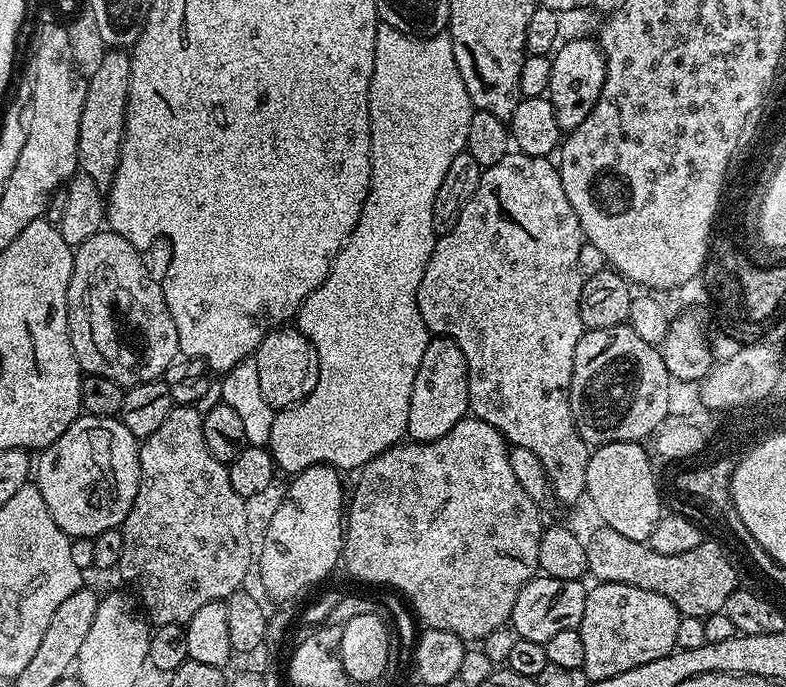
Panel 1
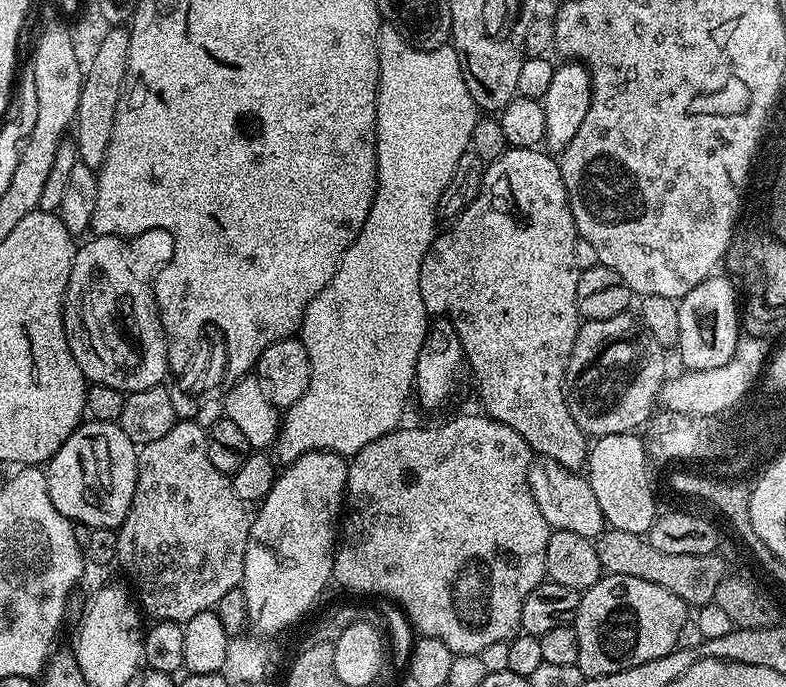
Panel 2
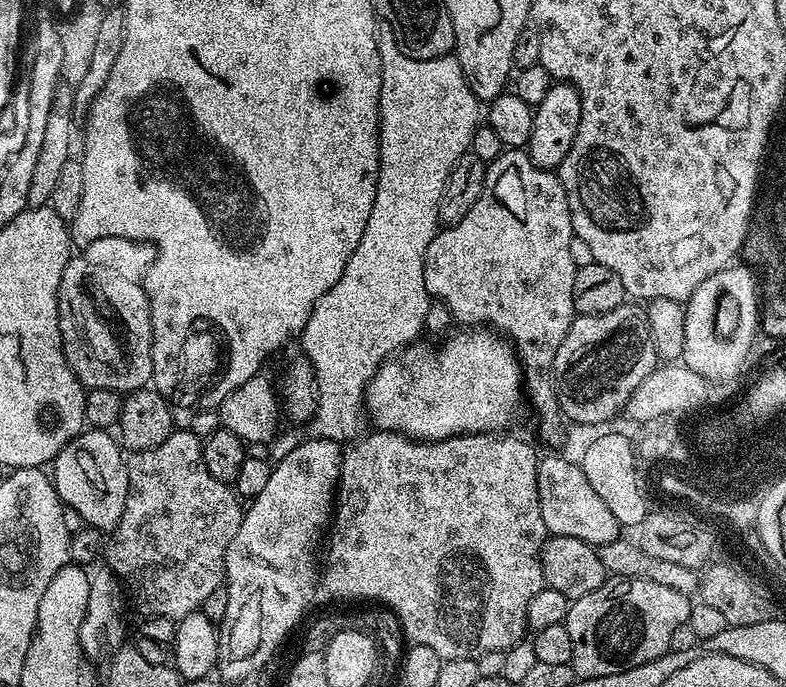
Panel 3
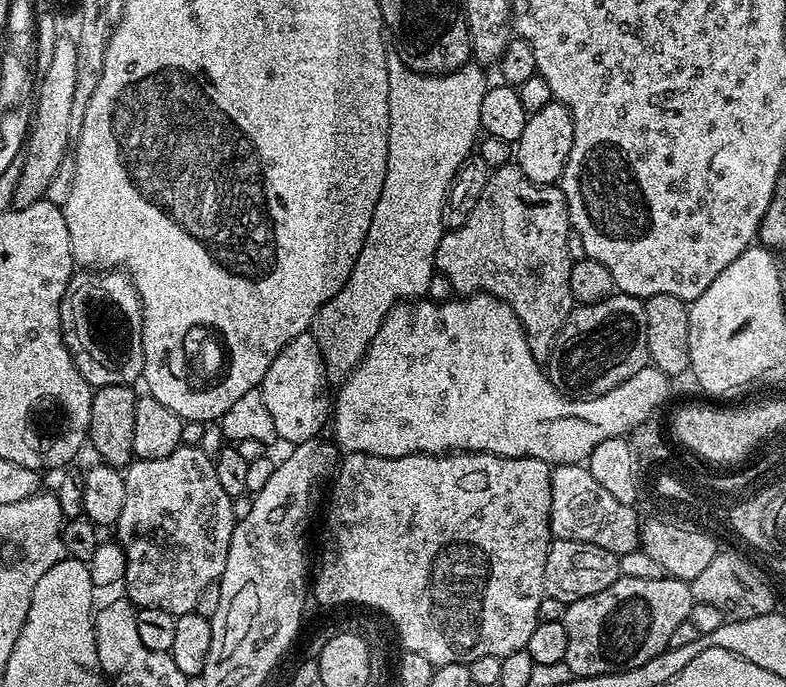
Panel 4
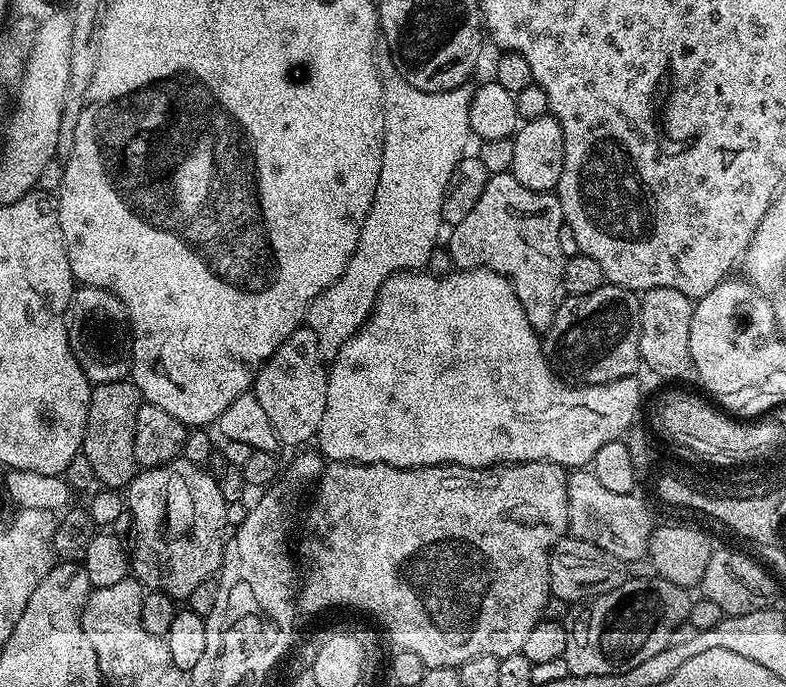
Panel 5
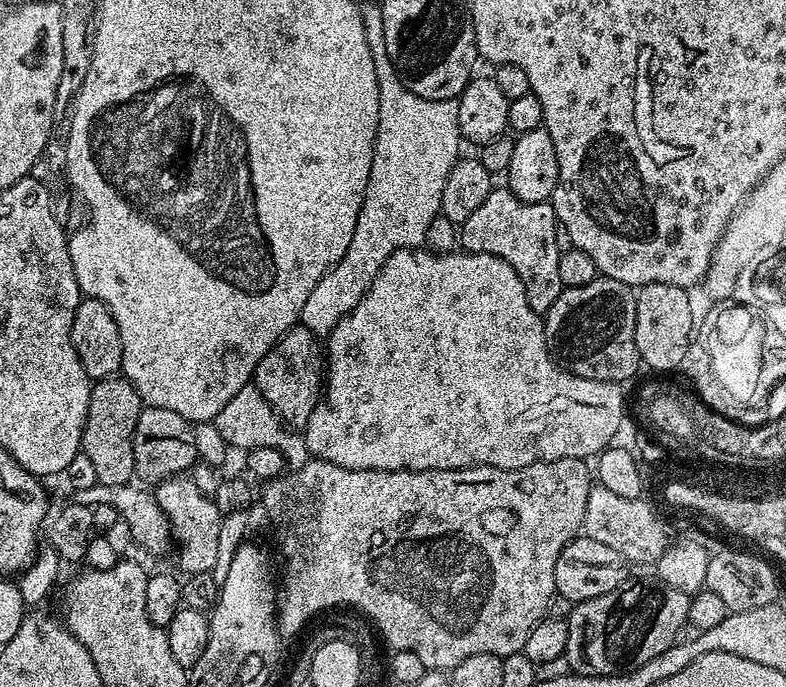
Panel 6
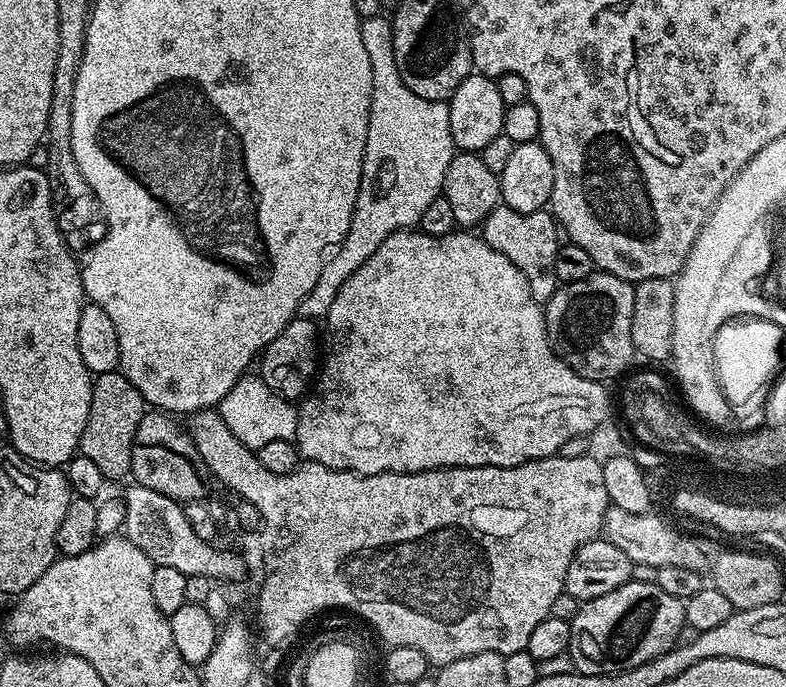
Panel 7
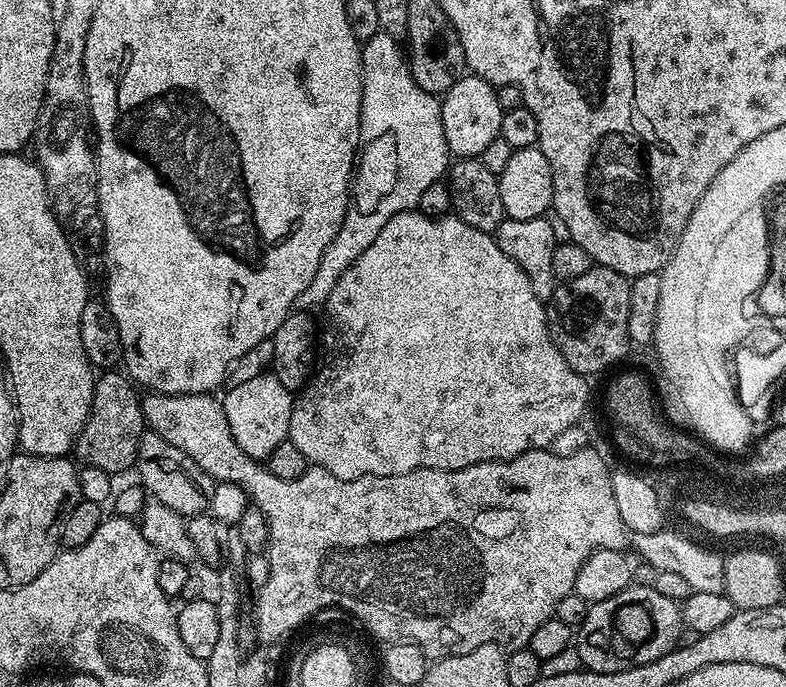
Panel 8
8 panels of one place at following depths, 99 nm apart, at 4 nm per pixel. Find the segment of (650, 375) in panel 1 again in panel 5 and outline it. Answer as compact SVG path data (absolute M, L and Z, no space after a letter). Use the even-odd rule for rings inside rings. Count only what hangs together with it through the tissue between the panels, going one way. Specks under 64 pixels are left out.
M607 282L591 294L565 295L546 333L546 355L561 377L577 385L605 384L637 375L642 364L640 296Z

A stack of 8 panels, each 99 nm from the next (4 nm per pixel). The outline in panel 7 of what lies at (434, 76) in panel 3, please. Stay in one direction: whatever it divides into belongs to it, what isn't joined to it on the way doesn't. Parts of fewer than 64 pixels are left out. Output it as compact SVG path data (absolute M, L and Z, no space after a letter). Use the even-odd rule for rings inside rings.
M387 15L366 16L361 19L362 42L366 46L366 55L370 57L370 74L374 74L372 101L370 102L370 126L366 134L366 150L362 162L362 182L358 190L358 202L354 206L354 214L350 222L350 230L346 230L346 238L325 259L322 274L318 274L318 282L314 282L314 290L306 294L300 304L299 315L305 320L319 321L327 317L330 304L338 298L338 290L342 284L390 238L390 234L412 230L417 227L426 206L434 202L444 190L446 166L450 166L454 155L454 145L450 134L450 110L443 100L427 100L418 98L406 82L402 82L402 74L398 74L398 62L394 62L394 46L392 45L392 21Z

